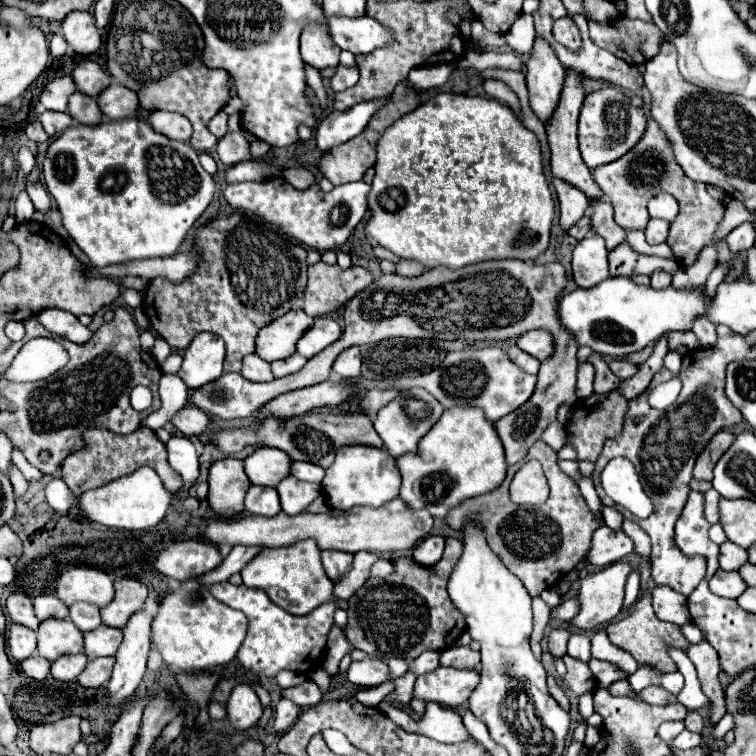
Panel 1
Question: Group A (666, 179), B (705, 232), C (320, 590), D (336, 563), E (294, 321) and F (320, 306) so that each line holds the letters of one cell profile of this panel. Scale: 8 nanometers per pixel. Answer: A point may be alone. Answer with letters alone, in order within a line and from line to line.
A B
C
D
E
F

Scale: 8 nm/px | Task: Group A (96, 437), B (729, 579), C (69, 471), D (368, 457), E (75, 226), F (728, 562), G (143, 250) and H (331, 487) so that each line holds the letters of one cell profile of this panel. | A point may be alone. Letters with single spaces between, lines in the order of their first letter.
A C
B
D H
E G
F

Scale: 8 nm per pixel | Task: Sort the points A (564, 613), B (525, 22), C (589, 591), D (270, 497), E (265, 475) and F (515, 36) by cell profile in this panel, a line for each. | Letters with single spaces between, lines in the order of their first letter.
A
B F
C
D
E

